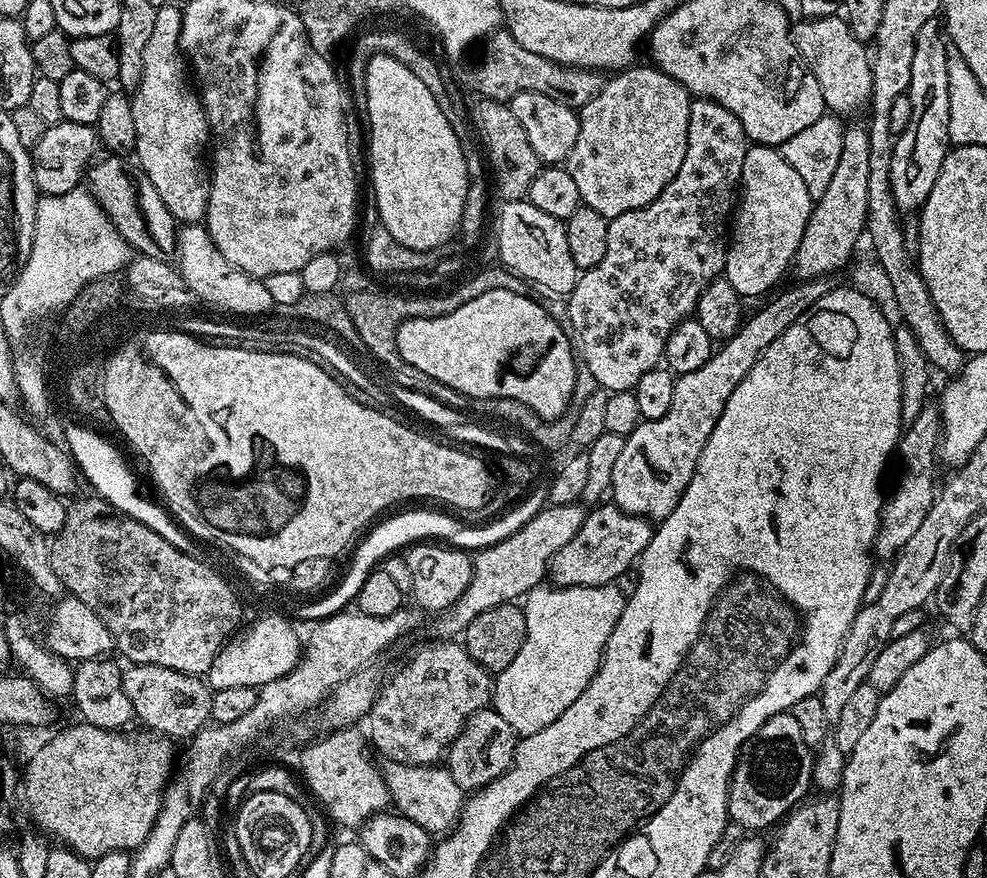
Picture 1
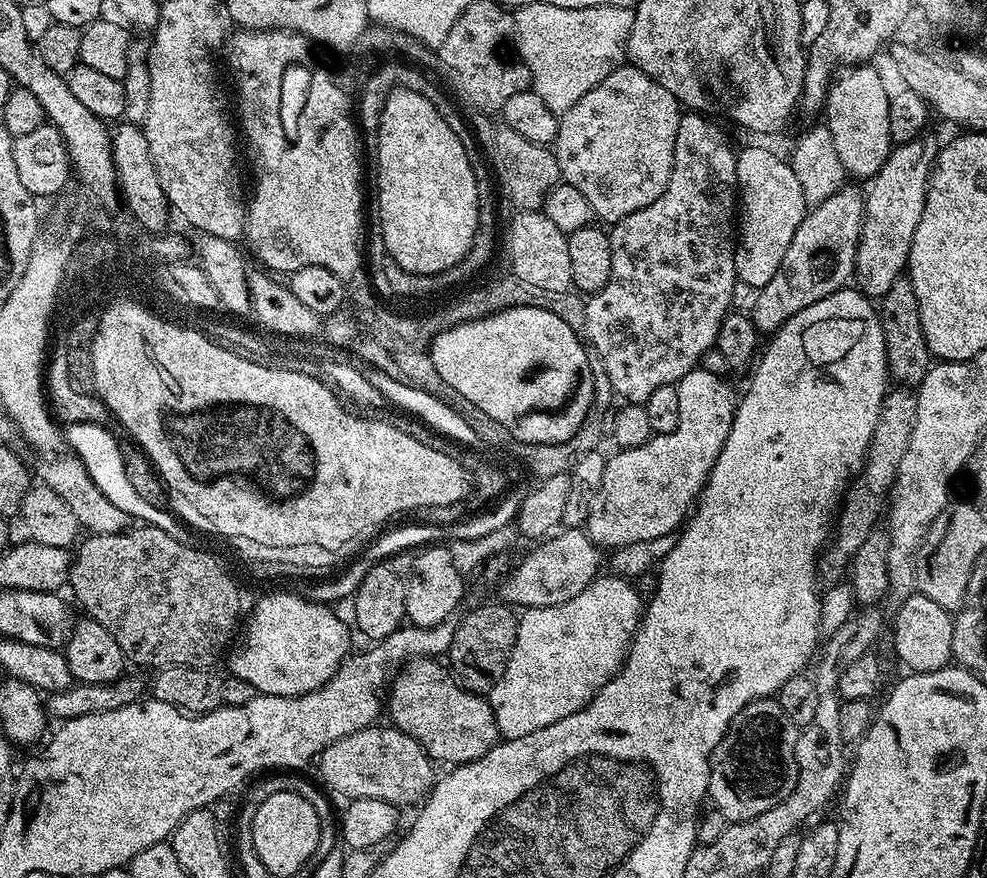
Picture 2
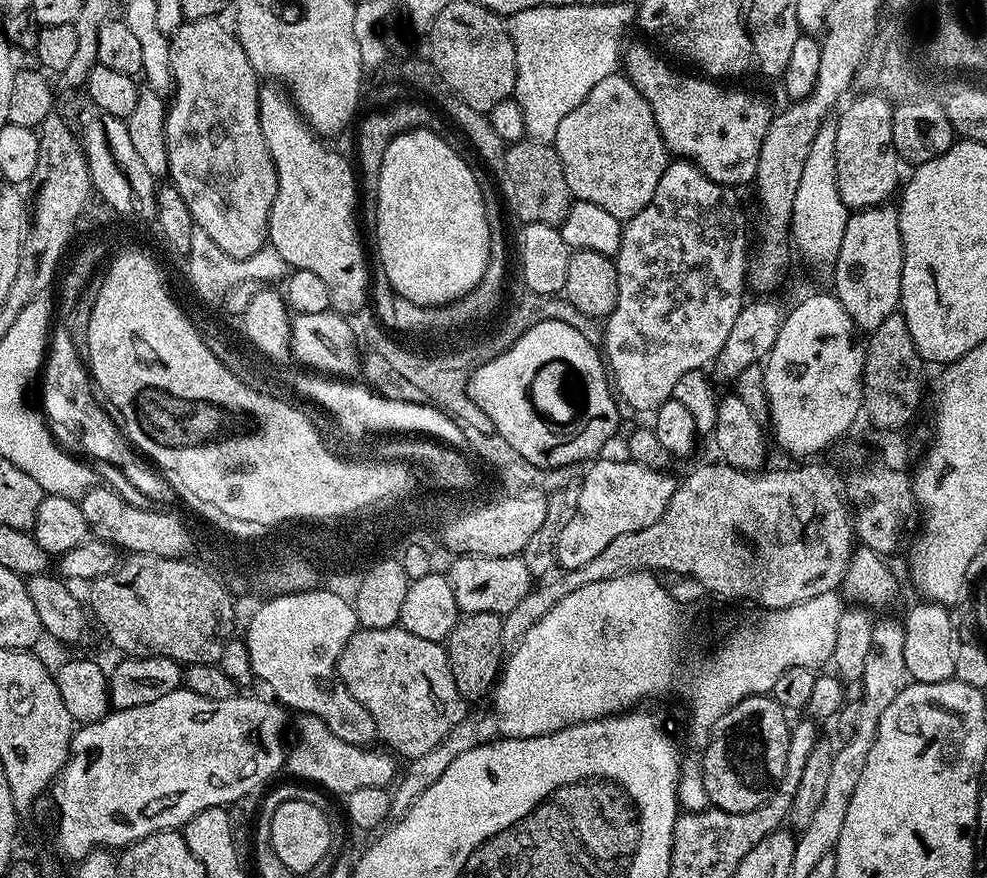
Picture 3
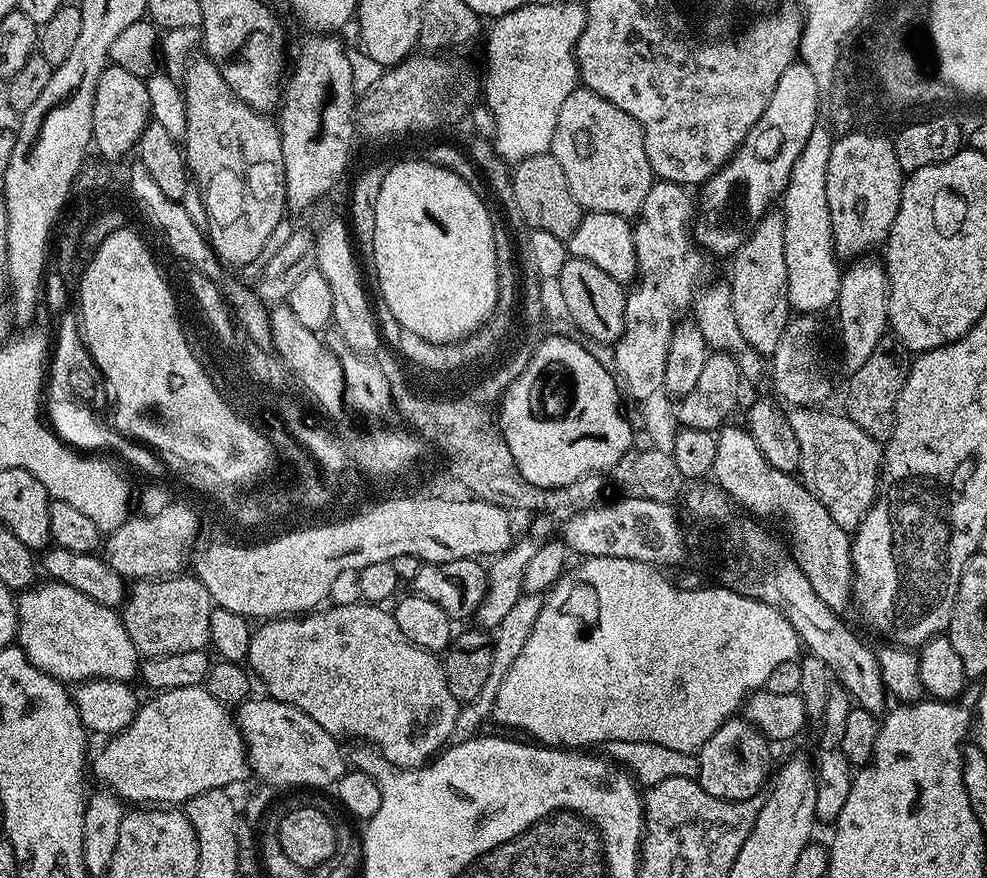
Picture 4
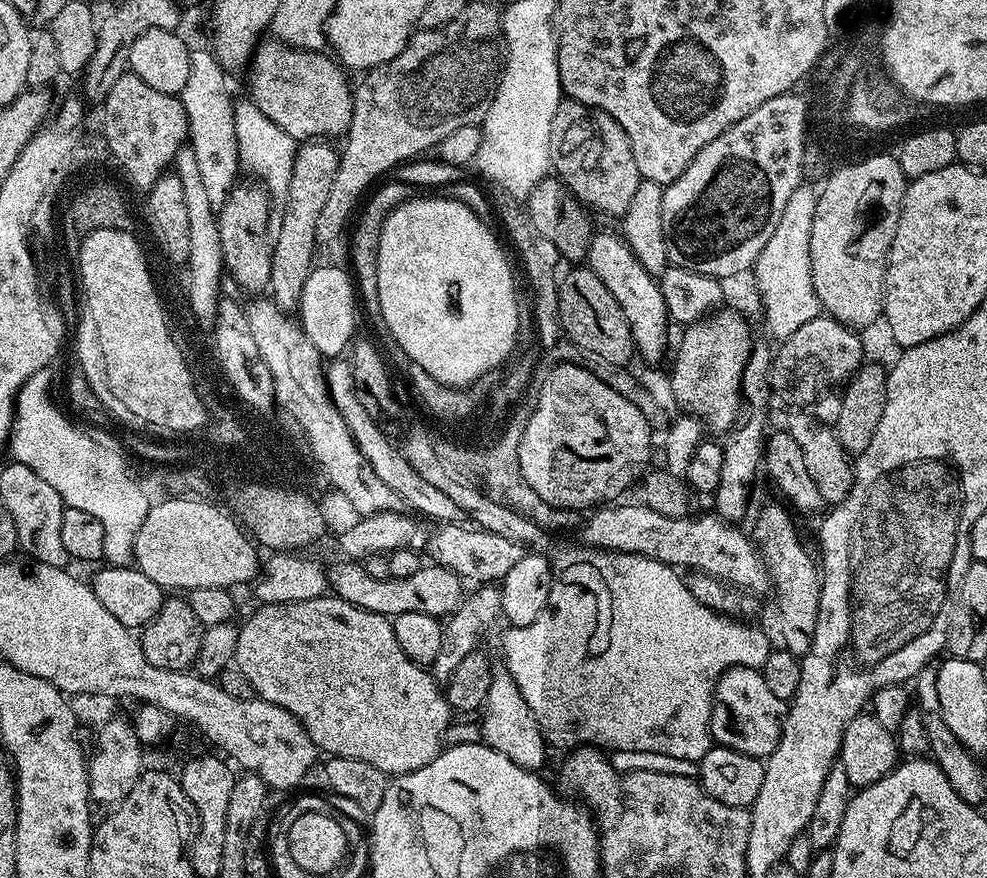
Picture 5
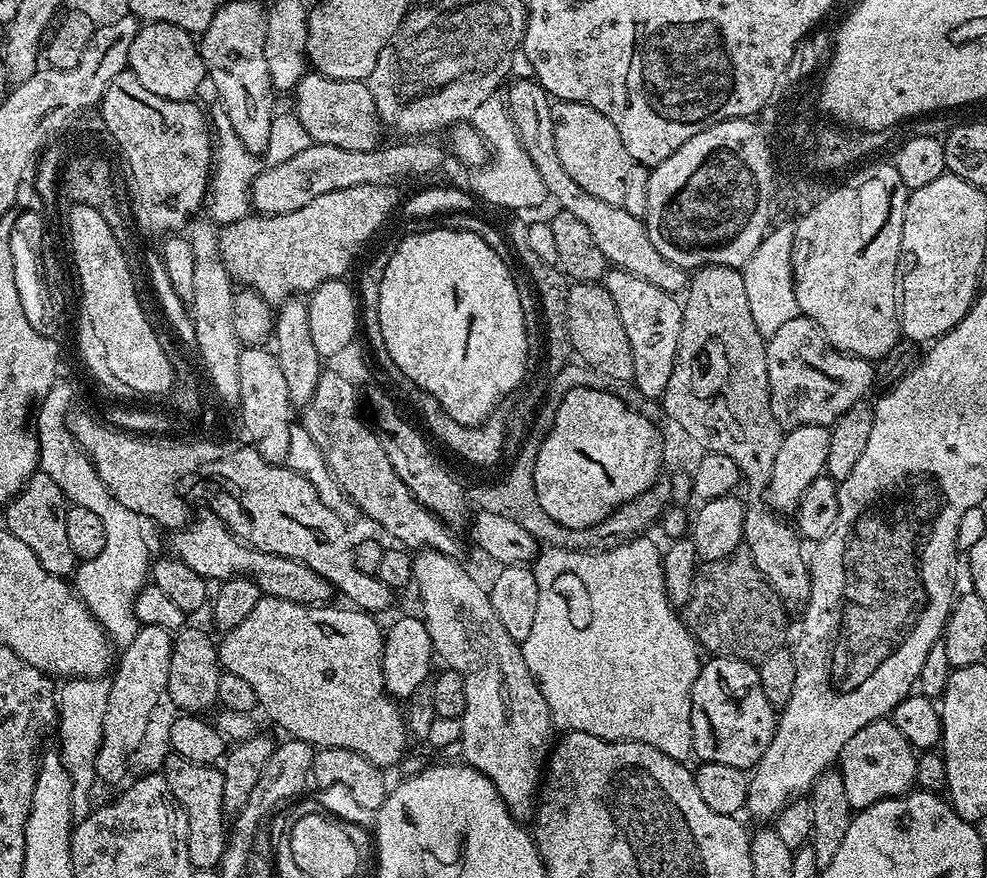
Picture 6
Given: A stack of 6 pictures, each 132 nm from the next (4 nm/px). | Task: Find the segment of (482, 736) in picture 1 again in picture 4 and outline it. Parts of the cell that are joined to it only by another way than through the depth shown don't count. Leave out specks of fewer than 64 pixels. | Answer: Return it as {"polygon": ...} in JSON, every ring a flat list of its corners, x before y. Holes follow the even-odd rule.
{"polygon":[[355,603,261,623,264,625,257,627,250,638,247,667,259,683,264,683,271,699,302,710,332,736,356,736,352,738,376,745,394,766,422,768,452,740,461,703,446,686,444,666,437,653,410,642,398,630,398,622,387,607]]}

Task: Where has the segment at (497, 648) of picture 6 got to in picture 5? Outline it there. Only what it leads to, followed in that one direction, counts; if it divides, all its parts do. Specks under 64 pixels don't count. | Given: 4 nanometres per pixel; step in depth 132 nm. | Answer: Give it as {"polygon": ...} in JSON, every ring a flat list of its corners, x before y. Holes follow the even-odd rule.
{"polygon":[[507,670,493,671,492,681,488,690,488,698,482,709,482,719,479,721,483,743,489,744,498,754,506,754,510,762,523,768,540,770,544,764,544,748,546,741,534,714,526,706,526,700,518,690,514,678]]}

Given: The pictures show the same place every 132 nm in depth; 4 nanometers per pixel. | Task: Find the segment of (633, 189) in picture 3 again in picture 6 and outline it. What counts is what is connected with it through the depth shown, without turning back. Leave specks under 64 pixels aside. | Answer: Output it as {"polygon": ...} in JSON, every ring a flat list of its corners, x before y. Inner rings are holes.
{"polygon":[[569,100,557,103,552,110,554,118,554,146,558,146,558,159,566,174,582,186,582,190,594,194,594,198,602,198,607,204,622,204,626,196,626,177,630,166,634,163,626,146,622,146,622,138,618,138,618,130,614,130,614,122,588,104,575,104]]}

